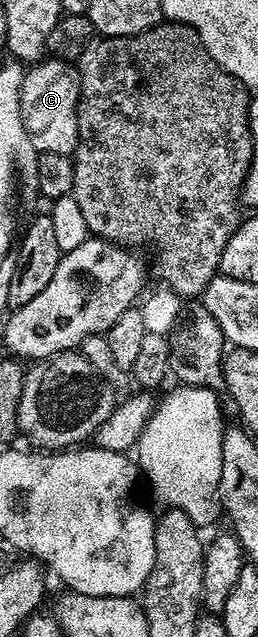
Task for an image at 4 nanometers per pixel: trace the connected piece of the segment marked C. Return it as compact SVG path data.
M46 57L23 74L20 85L22 128L26 131L26 143L34 146L35 152L73 156L78 147L79 97L78 69L73 62Z

